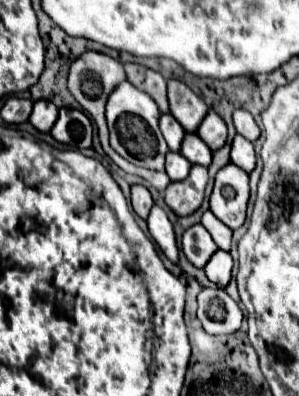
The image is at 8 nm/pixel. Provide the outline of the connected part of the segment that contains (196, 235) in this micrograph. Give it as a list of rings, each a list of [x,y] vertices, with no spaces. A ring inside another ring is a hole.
[[[193,225],[183,233],[181,249],[195,267],[205,267],[211,255],[217,251],[217,245],[203,225]]]

